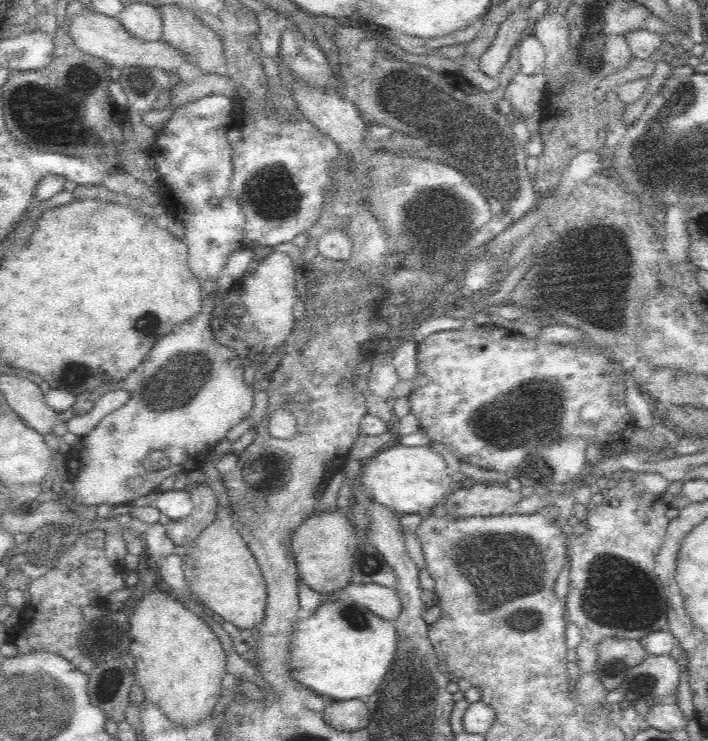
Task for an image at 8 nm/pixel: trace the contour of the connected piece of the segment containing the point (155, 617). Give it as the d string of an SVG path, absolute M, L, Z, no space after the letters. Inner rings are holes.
M160 590L146 592L134 606L128 606L130 622L130 646L128 653L135 663L135 677L140 684L145 700L158 705L170 720L191 725L200 720L205 714L212 712L214 704L218 702L221 693L221 680L227 673L226 654L216 633L206 626L200 618L198 610L188 610L178 599Z

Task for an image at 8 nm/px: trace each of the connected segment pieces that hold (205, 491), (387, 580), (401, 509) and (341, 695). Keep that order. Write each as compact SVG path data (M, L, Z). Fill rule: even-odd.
M200 482L188 488L193 503L189 516L165 524L166 533L175 546L187 547L202 530L216 520L218 499L216 493L208 485Z
M361 544L357 547L353 558L351 583L374 583L390 589L395 589L397 585L392 568L371 544Z
M397 443L370 457L360 472L362 488L370 499L399 515L431 511L436 504L442 503L454 487L444 457L430 446L404 446Z
M347 598L331 600L336 600L340 604L332 604L332 602L326 604L324 600L324 606L321 604L311 616L298 619L293 626L287 667L296 682L318 696L330 696L338 701L366 698L377 692L380 682L384 682L386 672L394 660L398 642L395 621L386 621L365 606L360 606Z

